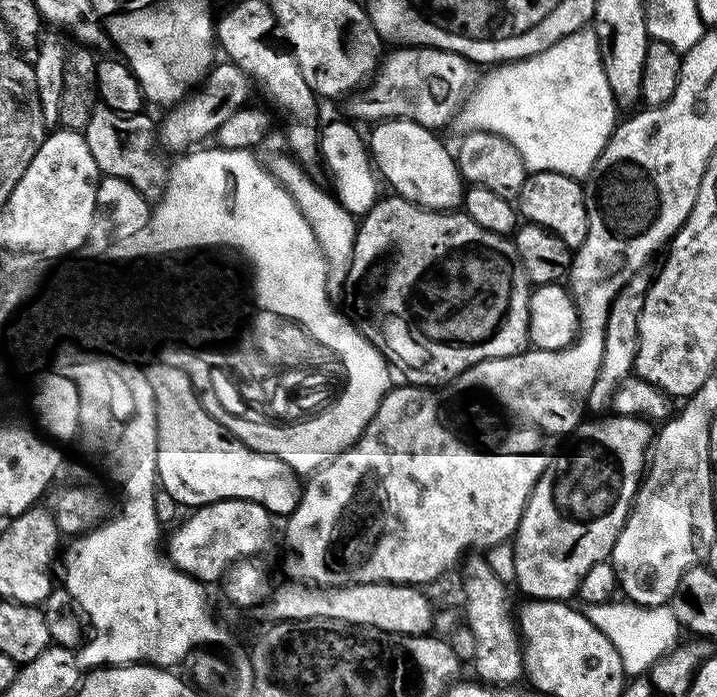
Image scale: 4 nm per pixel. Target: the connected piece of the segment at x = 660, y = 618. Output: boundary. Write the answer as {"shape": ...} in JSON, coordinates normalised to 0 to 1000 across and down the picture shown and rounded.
{"shape":[[[852,858],[842,867],[821,867],[817,879],[847,912],[866,938],[877,960],[905,958],[925,935],[951,911],[948,874],[941,865],[895,868],[874,858]]]}

